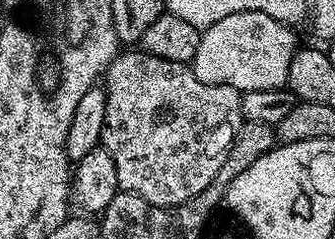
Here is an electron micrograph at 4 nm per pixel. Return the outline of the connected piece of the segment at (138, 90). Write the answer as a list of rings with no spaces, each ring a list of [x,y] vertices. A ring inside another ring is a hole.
[[[120,51],[103,73],[101,85],[107,90],[107,98],[99,140],[113,159],[122,192],[135,193],[154,205],[180,205],[213,183],[213,175],[227,162],[227,153],[244,122],[239,90],[228,85],[201,83],[190,64],[157,59],[157,55],[142,51]]]

